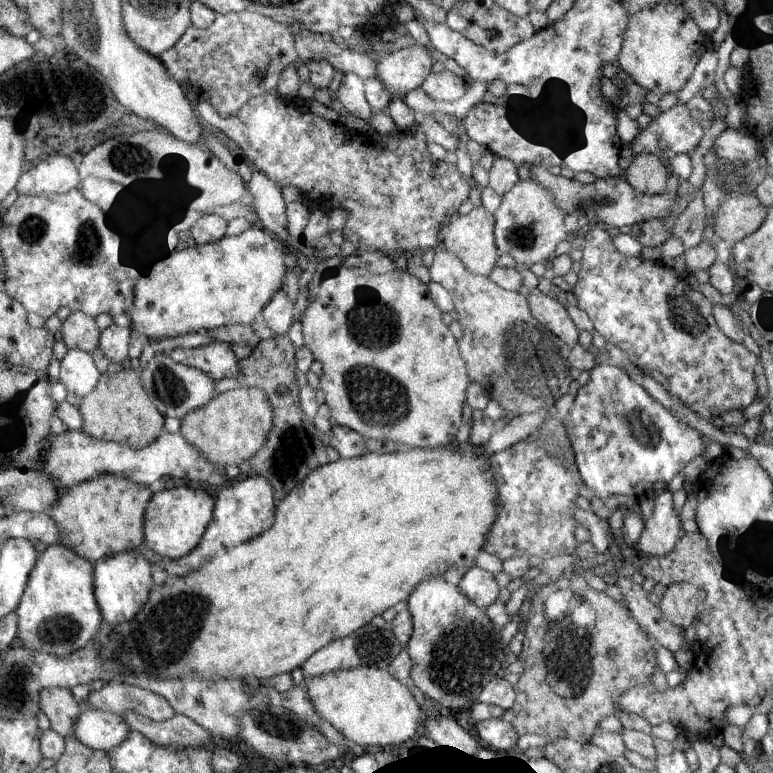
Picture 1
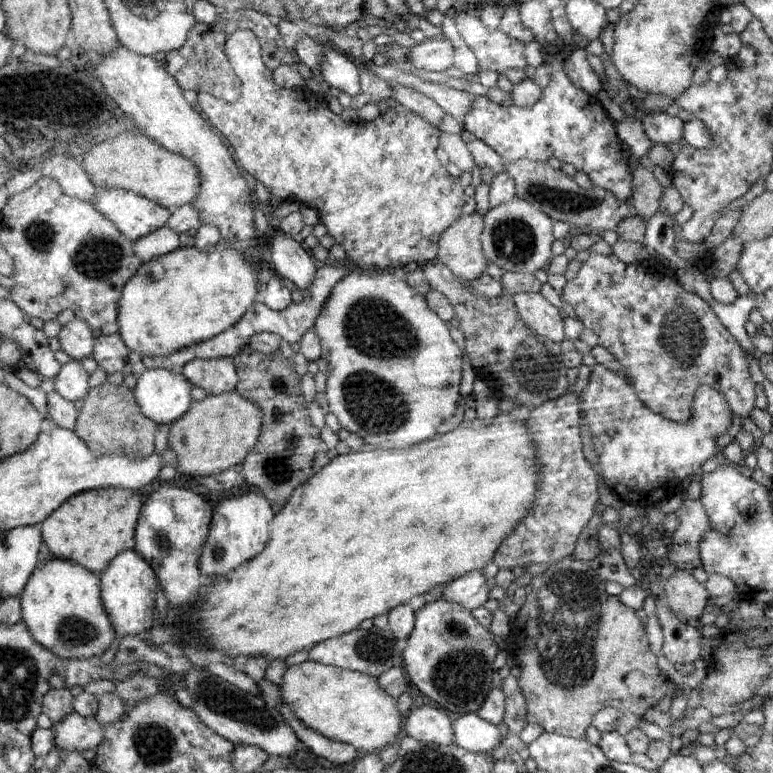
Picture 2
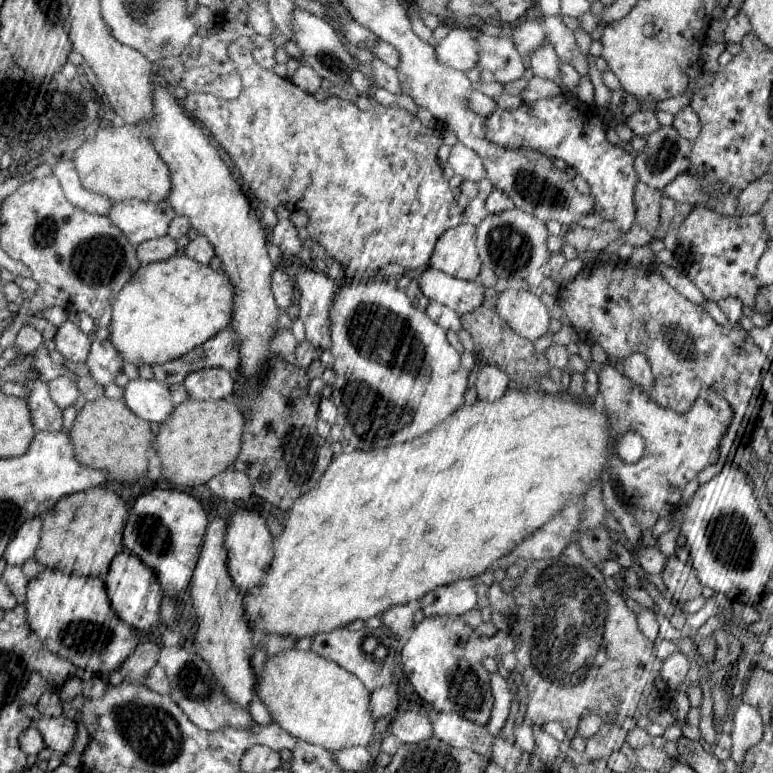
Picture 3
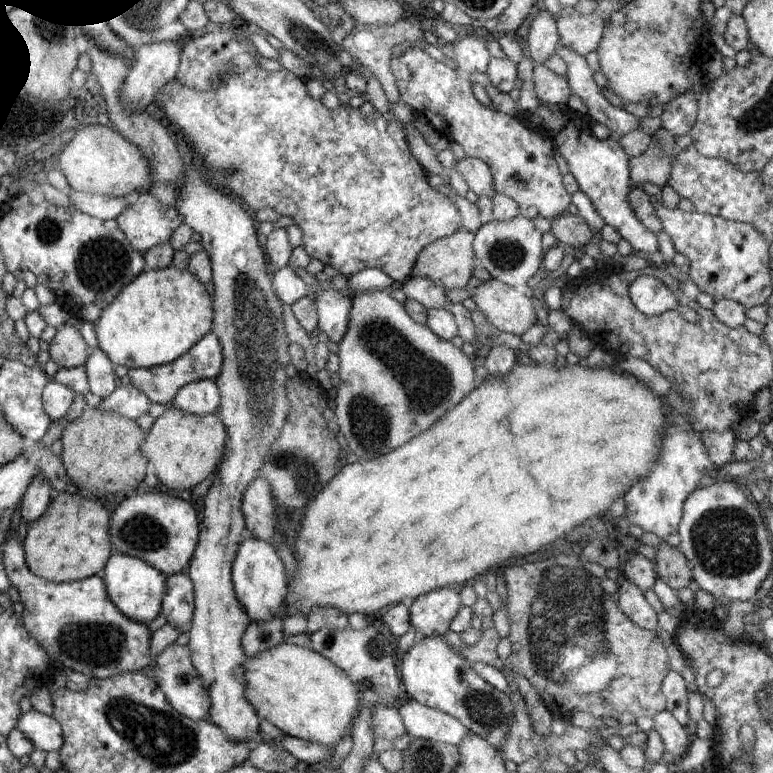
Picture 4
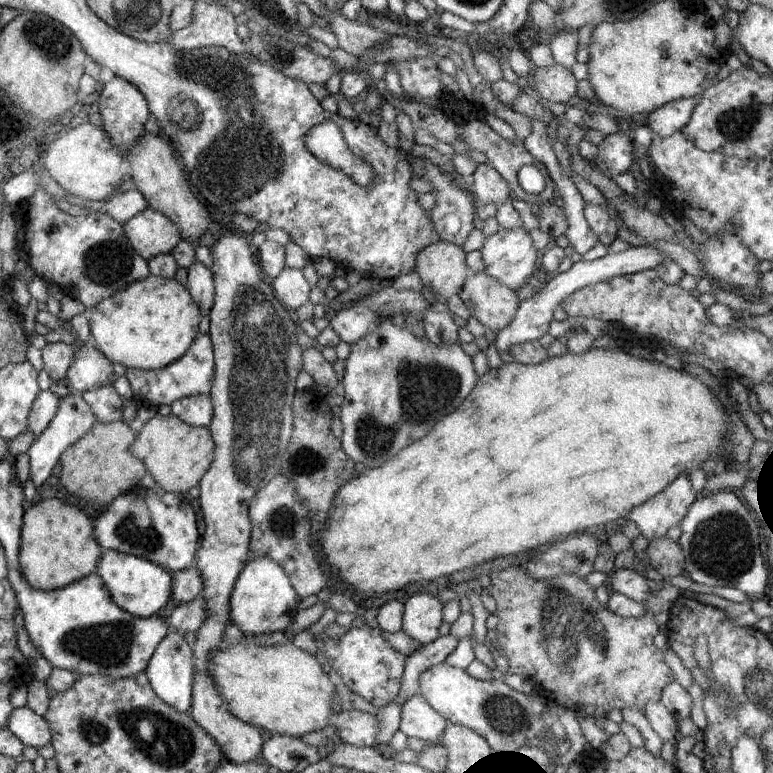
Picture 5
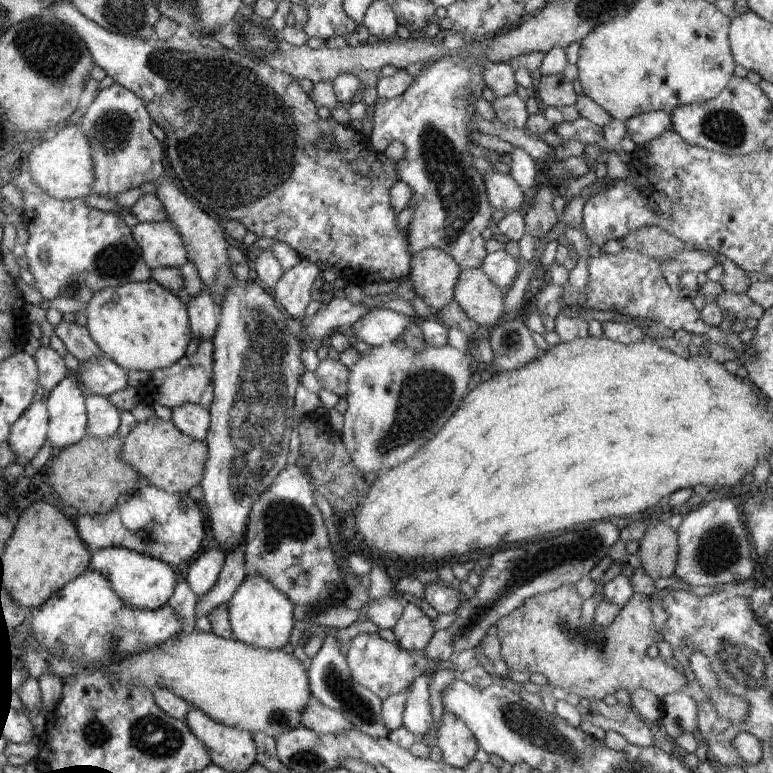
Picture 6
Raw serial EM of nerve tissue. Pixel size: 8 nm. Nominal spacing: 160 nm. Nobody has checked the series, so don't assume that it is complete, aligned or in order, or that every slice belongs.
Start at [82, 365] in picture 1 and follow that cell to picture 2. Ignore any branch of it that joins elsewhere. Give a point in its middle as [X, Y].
[72, 384]

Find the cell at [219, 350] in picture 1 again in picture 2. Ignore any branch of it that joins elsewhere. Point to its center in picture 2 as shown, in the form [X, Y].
[219, 376]

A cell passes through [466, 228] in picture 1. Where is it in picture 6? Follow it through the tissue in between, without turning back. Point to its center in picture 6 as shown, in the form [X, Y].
[434, 273]

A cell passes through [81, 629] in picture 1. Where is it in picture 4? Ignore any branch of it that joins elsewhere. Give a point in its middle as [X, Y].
[78, 624]

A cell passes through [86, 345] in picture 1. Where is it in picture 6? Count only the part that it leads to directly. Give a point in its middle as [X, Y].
[52, 370]

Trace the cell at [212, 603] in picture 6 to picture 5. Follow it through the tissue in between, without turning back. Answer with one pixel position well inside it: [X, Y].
[186, 618]

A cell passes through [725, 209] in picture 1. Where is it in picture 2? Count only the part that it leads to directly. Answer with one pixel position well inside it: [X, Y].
[762, 217]

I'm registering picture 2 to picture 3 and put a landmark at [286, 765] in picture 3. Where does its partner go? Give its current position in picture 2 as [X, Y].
[286, 765]

